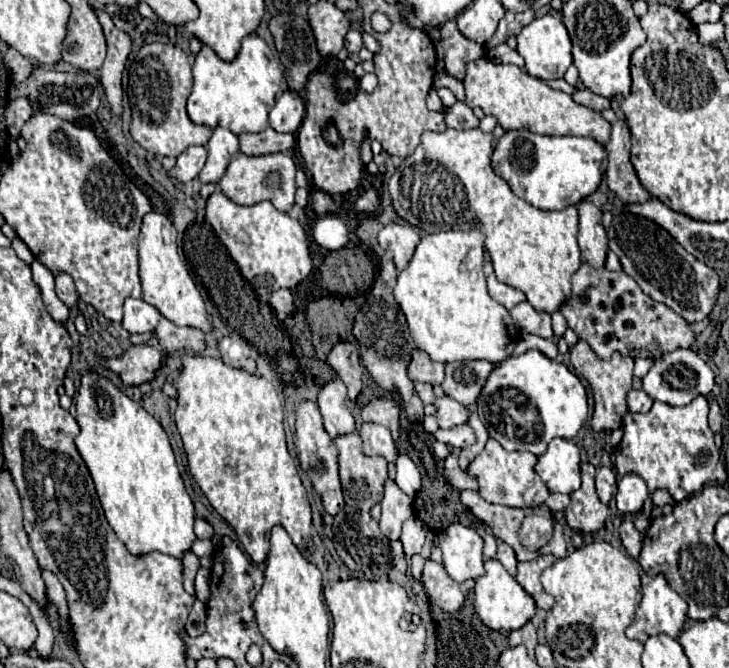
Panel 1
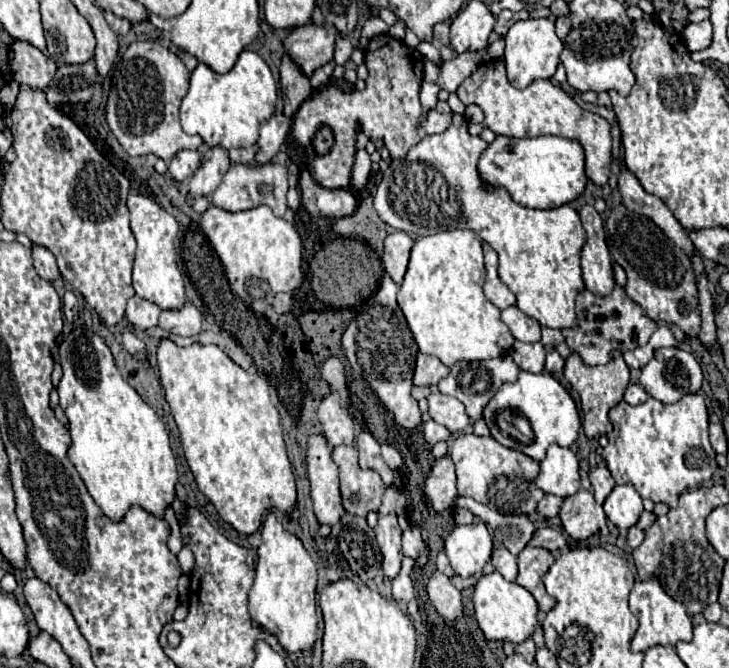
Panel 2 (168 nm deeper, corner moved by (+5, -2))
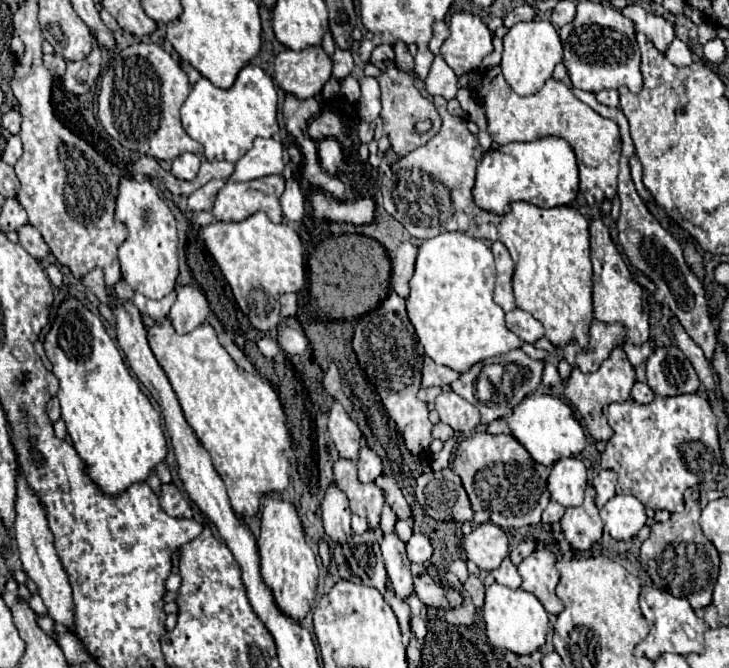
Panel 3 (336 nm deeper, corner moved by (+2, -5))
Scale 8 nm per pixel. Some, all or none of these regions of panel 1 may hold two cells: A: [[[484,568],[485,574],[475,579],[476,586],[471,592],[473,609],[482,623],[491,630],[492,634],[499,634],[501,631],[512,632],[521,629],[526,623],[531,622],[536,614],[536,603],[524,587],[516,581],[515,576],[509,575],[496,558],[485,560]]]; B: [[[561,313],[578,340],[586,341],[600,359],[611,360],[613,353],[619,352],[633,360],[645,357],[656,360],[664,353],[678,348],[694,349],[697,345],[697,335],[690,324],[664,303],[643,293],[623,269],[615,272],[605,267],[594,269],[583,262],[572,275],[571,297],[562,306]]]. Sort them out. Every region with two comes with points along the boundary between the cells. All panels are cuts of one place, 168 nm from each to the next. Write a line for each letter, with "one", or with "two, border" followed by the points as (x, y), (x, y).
A: one
B: one

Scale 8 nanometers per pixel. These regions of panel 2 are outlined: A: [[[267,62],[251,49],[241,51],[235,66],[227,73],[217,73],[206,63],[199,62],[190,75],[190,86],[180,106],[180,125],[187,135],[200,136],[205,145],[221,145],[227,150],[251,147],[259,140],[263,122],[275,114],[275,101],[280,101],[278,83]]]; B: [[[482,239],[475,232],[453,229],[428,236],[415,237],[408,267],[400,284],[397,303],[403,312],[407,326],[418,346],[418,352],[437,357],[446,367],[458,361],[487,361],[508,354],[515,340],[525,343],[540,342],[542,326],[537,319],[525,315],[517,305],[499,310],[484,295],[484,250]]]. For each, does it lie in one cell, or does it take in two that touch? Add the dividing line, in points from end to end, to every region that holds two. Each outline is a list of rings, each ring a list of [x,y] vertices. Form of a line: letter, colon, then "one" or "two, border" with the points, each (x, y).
A: one
B: two, border (500, 310), (500, 320), (516, 339)

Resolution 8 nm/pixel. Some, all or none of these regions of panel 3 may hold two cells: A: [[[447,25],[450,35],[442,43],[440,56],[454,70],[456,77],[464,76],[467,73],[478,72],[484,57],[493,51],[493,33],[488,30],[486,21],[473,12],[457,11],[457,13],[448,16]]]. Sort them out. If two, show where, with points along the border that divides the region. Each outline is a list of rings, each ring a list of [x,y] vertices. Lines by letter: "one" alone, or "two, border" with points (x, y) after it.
A: one

